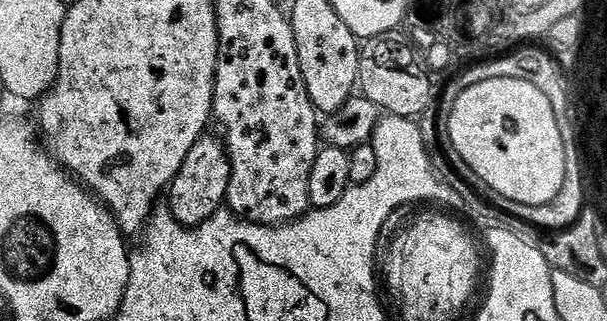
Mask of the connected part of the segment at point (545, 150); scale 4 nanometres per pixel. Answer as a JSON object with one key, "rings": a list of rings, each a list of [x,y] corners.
{"rings":[[[494,79],[481,81],[481,85],[469,85],[469,89],[457,97],[446,129],[453,149],[461,155],[461,160],[490,188],[495,189],[503,201],[520,203],[533,209],[556,202],[569,166],[569,149],[565,141],[561,141],[561,128],[557,126],[553,105],[549,105],[549,97],[545,97],[537,85],[516,79]]]}

